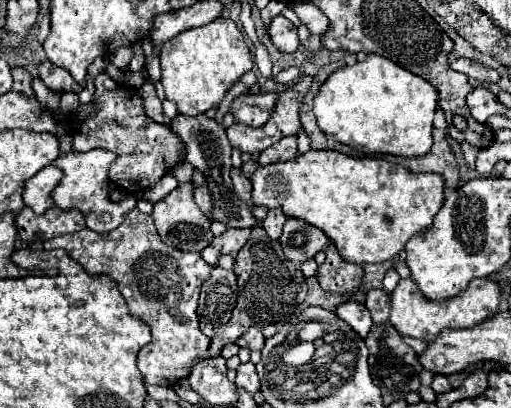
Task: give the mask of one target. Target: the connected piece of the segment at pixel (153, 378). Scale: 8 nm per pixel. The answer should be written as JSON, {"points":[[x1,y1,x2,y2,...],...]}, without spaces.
{"points":[[132,209,124,223,106,235,82,229,74,235,60,235,46,241,44,249,64,249,86,269,86,273,108,275,124,295,130,313,148,323,152,341,146,343,138,355,138,369,144,383,172,387,178,379,188,377,198,361,210,357,210,337,202,335,198,329,196,307,200,287,210,277,212,267,200,253,174,251,172,247,166,247,158,237,150,215]]}

